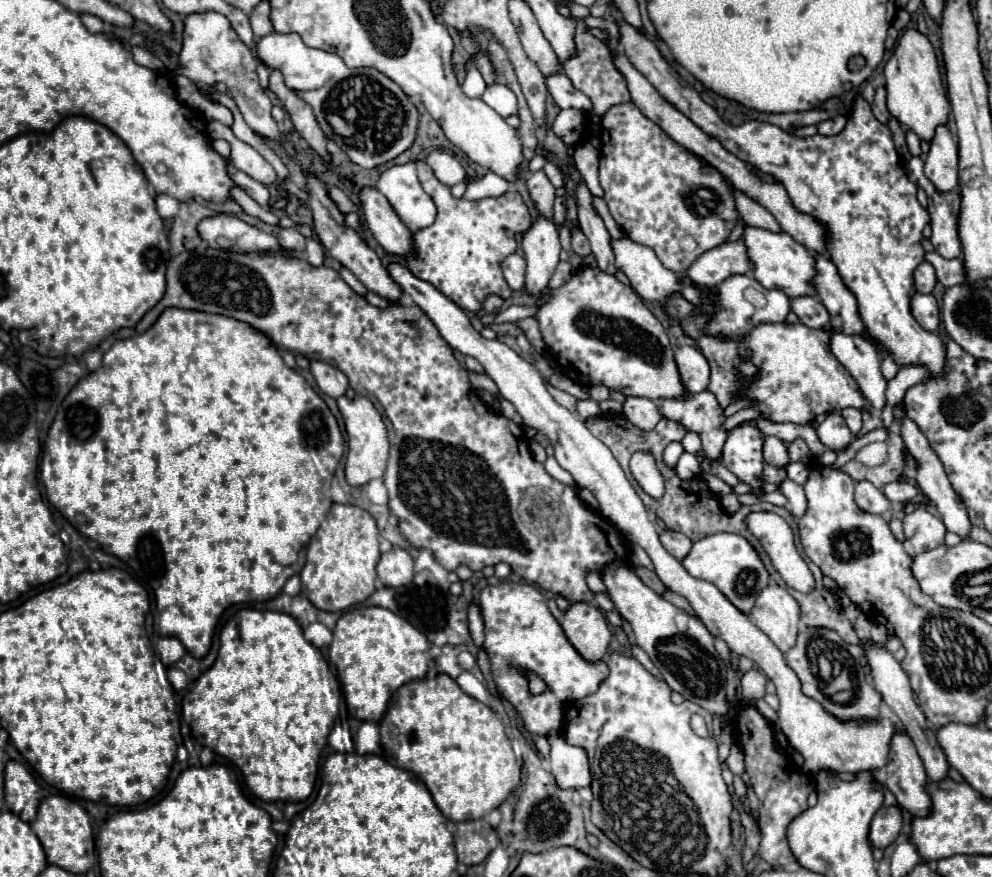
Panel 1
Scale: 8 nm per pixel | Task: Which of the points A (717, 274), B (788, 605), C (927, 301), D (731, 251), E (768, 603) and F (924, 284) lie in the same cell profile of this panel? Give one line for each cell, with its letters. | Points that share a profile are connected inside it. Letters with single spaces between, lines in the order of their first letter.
A D
B E
C
F

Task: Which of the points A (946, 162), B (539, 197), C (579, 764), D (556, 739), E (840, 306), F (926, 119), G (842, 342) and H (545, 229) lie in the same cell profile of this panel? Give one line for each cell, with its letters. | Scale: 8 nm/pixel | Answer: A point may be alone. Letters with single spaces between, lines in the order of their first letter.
A
B
C D
E
F
G
H

